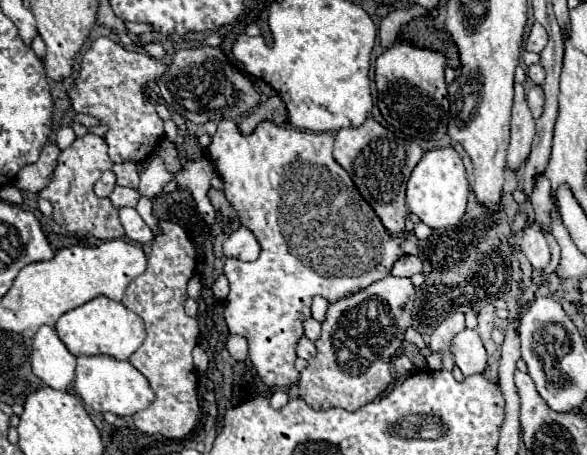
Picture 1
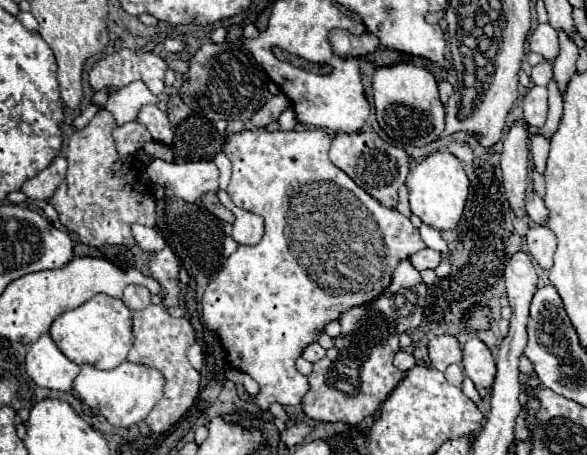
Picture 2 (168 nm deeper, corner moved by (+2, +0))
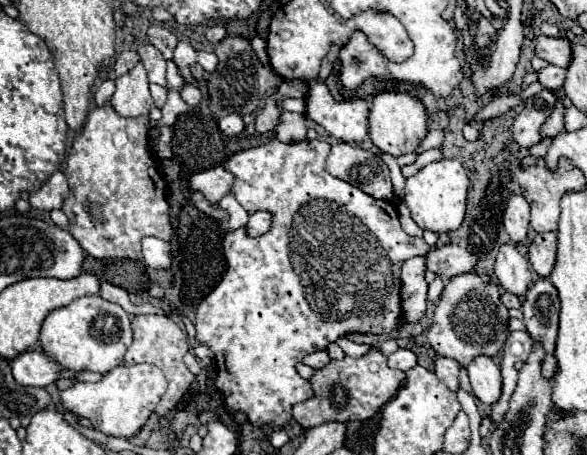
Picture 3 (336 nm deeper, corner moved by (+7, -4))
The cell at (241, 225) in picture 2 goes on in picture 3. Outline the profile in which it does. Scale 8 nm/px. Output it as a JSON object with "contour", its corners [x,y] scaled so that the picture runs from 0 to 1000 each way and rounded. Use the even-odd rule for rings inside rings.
{"contour":[[[434,466],[424,475],[424,488],[417,501],[421,501],[421,514],[434,523],[434,519],[451,514],[458,505],[458,497],[462,497],[462,470],[458,466]]]}

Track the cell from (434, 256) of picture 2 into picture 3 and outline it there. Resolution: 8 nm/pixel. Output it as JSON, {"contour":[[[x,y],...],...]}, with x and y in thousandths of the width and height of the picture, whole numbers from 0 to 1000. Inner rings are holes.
{"contour":[[[775,536],[741,541],[721,567],[727,593],[751,607],[758,620],[765,620],[779,602],[806,598],[806,585],[813,580],[813,563]]]}

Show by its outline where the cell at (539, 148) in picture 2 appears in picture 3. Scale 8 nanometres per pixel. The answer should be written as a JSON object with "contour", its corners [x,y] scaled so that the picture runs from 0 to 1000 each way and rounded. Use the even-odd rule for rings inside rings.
{"contour":[[[959,189],[949,193],[949,198],[942,198],[942,207],[949,211],[949,224],[945,224],[935,259],[928,264],[928,273],[925,273],[925,281],[922,281],[922,308],[928,308],[928,303],[945,303],[949,295],[959,290],[959,242],[963,242],[963,233],[959,233],[959,215],[963,215]]]}

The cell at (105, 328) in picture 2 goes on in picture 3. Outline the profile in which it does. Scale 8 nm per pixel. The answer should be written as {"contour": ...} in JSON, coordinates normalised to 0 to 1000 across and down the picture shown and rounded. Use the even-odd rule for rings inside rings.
{"contour":[[[141,651],[118,673],[90,681],[77,699],[66,756],[90,791],[118,813],[155,813],[179,822],[210,800],[210,782],[223,756],[220,690],[203,668],[182,664],[172,651]]]}

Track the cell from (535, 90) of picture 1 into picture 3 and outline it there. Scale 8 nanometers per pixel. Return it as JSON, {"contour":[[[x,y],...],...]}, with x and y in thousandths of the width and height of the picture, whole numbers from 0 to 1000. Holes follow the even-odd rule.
{"contour":[[[922,198],[915,211],[908,211],[894,224],[888,251],[874,268],[874,303],[884,321],[901,325],[918,312],[922,273],[935,255],[942,224],[945,224],[945,215],[942,215],[942,202],[935,202],[935,198]]]}

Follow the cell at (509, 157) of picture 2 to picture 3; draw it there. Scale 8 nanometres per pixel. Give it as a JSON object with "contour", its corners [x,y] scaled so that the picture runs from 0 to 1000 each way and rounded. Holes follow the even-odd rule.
{"contour":[[[867,431],[857,492],[864,514],[871,519],[874,532],[891,536],[898,527],[898,497],[901,497],[901,448],[891,431]]]}

